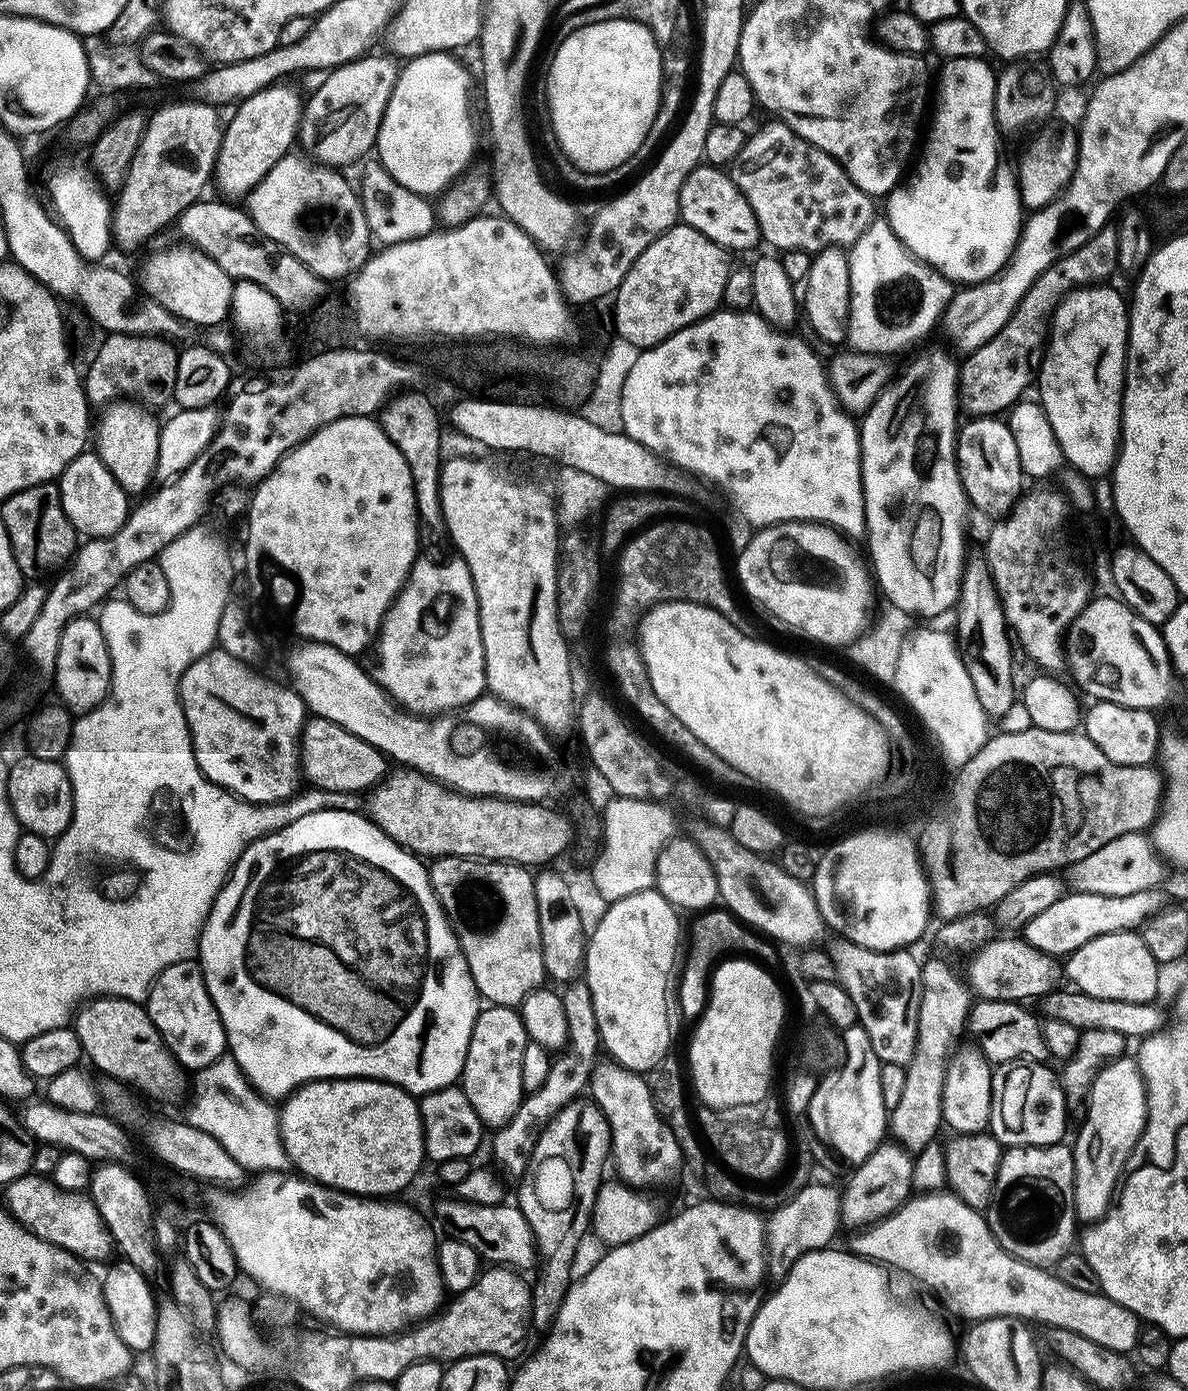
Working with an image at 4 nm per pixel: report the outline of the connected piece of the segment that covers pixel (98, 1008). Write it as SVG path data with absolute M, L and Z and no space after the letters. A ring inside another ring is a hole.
M97 998L81 1007L74 1016L74 1027L84 1047L84 1055L105 1077L133 1089L141 1088L156 1100L180 1100L184 1096L185 1069L168 1051L164 1037L148 1016L143 1003L134 1000Z

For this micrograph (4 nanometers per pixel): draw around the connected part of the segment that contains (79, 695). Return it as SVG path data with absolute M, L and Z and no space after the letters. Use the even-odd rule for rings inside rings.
M90 616L76 617L66 625L61 636L58 658L55 660L55 670L52 682L56 684L59 701L74 716L84 715L97 707L111 691L113 661L109 658L108 645L104 640L104 632L99 623Z

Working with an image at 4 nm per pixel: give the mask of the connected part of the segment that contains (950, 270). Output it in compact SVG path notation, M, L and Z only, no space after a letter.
M954 57L945 59L940 65L940 89L935 89L934 100L936 96L936 109L932 112L932 125L928 128L928 137L923 137L922 148L924 144L924 153L920 156L920 161L916 164L916 169L903 182L896 185L886 197L888 203L888 213L886 219L888 225L894 230L894 234L899 240L908 247L908 251L916 257L917 260L925 263L930 268L935 268L940 275L944 276L949 282L956 286L969 286L980 284L993 277L999 276L1004 272L1005 265L1012 257L1012 252L1016 248L1016 243L1020 239L1022 229L1022 205L1020 203L1019 187L995 188L992 183L996 180L996 167L1000 164L1000 139L1001 133L996 126L996 77L997 73L992 72L992 68L987 64L987 59L976 57Z

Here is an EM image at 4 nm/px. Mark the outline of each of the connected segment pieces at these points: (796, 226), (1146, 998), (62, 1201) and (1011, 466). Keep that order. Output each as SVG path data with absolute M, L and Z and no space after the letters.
M772 122L776 124L768 124L765 128L760 128L756 133L749 135L745 139L742 150L736 156L735 160L730 165L730 175L732 180L738 186L738 190L742 190L742 194L746 198L746 202L750 202L750 210L754 210L757 222L760 223L760 234L763 243L766 245L773 244L777 250L793 249L796 251L806 251L815 254L826 247L851 246L861 234L867 230L868 223L874 219L874 212L872 212L872 204L874 204L873 197L869 196L859 186L850 179L844 172L844 168L840 165L839 160L833 156L827 156L826 153L818 146L814 146L810 142L806 142L795 130L793 130L787 122Z
M1136 930L1102 934L1086 942L1086 946L1071 953L1066 960L1067 979L1072 979L1079 991L1103 1000L1135 1004L1155 1001L1160 988L1160 972L1161 965L1157 964L1154 954L1150 954L1143 935Z
M29 1174L6 1186L6 1207L25 1228L54 1246L62 1247L85 1262L108 1260L114 1256L112 1235L98 1214L91 1195L87 1191L72 1191L60 1188L52 1178L44 1174Z
M972 418L968 425L959 429L956 438L956 466L960 469L960 484L964 487L964 495L968 497L968 503L974 509L985 512L991 518L1003 518L1012 511L1013 504L1020 499L1022 487L1021 466L1019 464L1018 447L1007 423L1000 418Z

